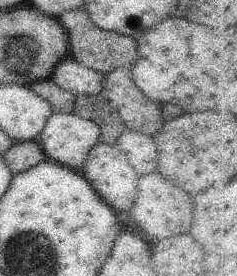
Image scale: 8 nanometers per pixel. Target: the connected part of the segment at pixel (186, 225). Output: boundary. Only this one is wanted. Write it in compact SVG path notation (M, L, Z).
M155 171L138 178L137 199L125 215L133 219L137 232L151 243L158 242L159 240L186 234L190 231L193 201L194 198L186 191L175 187L161 173Z

